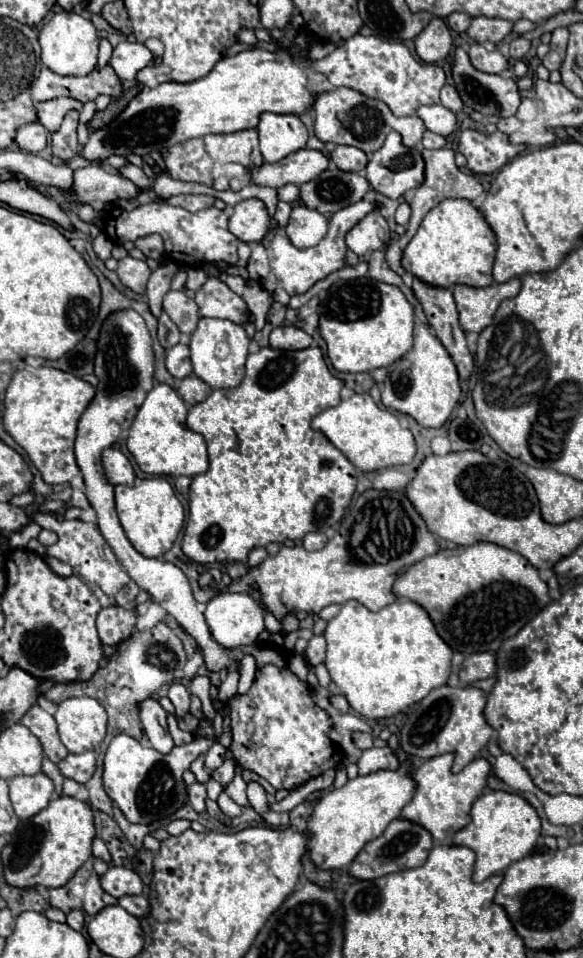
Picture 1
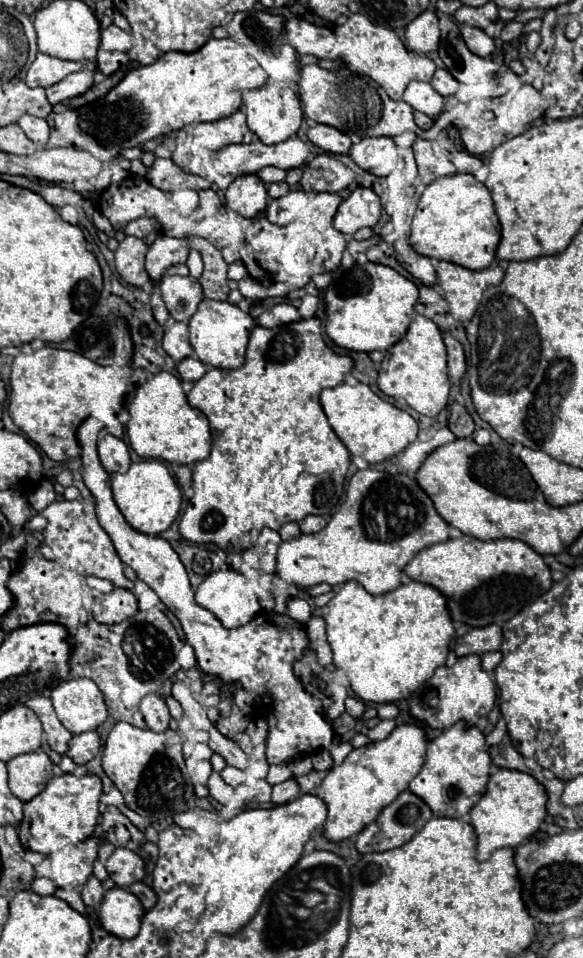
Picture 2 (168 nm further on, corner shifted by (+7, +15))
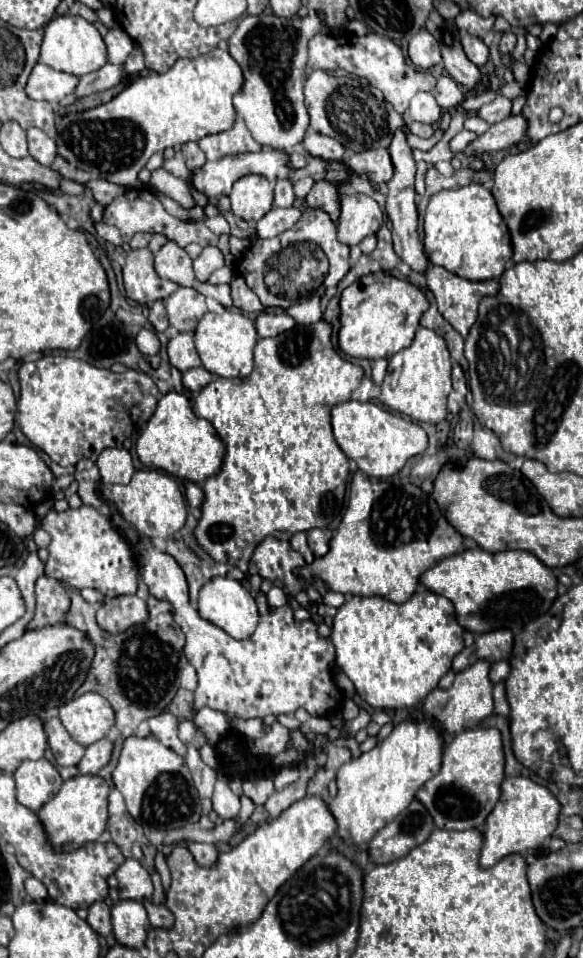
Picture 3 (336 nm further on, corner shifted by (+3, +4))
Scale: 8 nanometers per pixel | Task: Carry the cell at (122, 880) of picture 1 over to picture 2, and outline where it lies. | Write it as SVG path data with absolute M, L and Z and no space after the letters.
M116 848L106 862L106 870L110 880L122 888L128 888L132 882L144 878L142 858L128 848Z

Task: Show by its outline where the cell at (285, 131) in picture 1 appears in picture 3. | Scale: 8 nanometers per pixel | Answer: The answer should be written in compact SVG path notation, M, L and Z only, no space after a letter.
M264 13L244 17L228 39L230 55L240 63L246 79L242 91L234 97L234 107L248 125L252 137L264 147L288 151L302 143L306 135L310 119L304 105L302 79L294 79L290 73L304 73L308 59L306 45L314 33L318 33L318 25L312 25L308 19L300 19L298 15L286 19Z

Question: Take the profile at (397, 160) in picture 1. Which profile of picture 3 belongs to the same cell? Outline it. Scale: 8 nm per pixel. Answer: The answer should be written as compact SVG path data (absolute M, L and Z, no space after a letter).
M368 149L354 153L346 165L358 175L366 175L376 185L386 185L394 173L388 149Z

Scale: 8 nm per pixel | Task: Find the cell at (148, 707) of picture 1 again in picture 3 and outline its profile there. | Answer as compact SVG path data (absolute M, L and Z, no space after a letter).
M164 711L160 715L154 715L152 719L148 719L148 725L150 725L152 735L160 743L170 747L178 755L186 755L186 745L178 739L178 719L172 713Z

